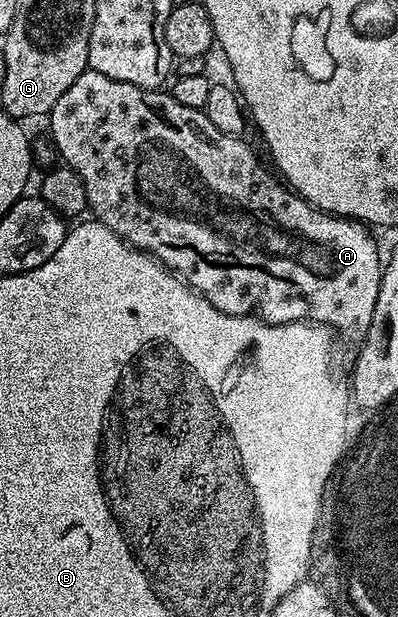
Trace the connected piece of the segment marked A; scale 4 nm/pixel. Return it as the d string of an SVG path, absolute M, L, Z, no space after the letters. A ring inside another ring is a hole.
M89 69L80 74L78 81L74 81L74 85L70 85L70 89L62 93L62 97L58 97L46 122L52 126L50 142L55 154L59 158L61 155L64 158L61 160L70 169L74 169L74 173L82 177L82 185L86 185L88 211L96 214L93 215L95 222L106 225L118 238L137 251L152 255L162 266L183 279L196 294L214 305L214 309L218 309L223 315L255 315L264 323L323 323L325 327L332 328L333 332L340 334L341 331L348 339L363 340L374 317L374 301L378 301L382 274L382 251L380 255L371 233L368 232L371 230L357 220L330 215L307 203L301 195L285 186L271 170L268 172L260 164L259 157L243 143L243 138L222 133L222 129L214 129L201 108L182 105L167 90L147 91L129 83L114 81Z

